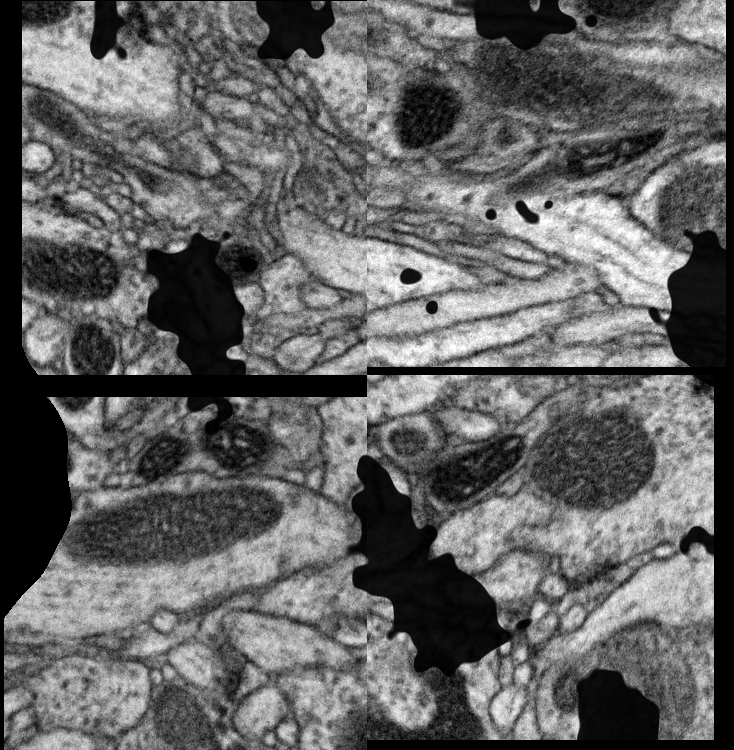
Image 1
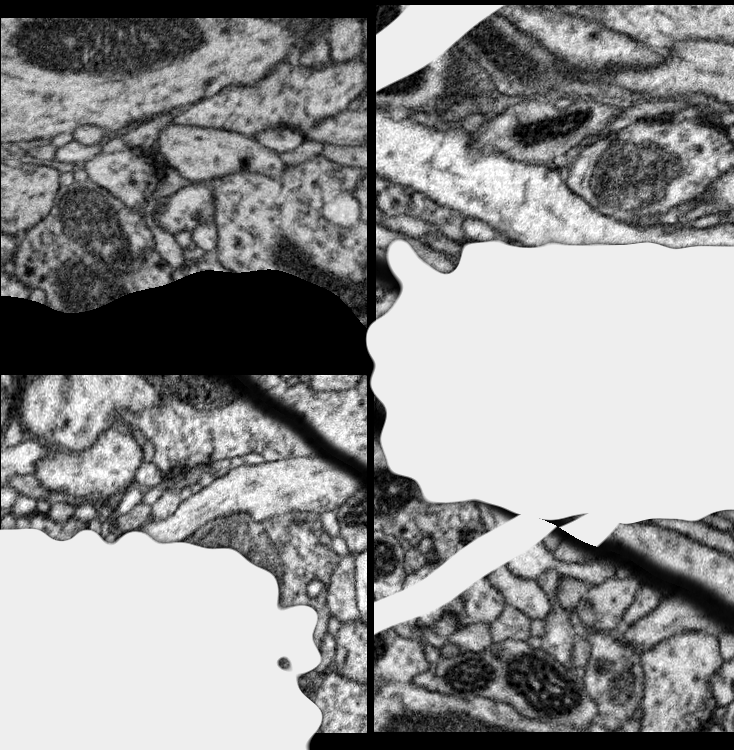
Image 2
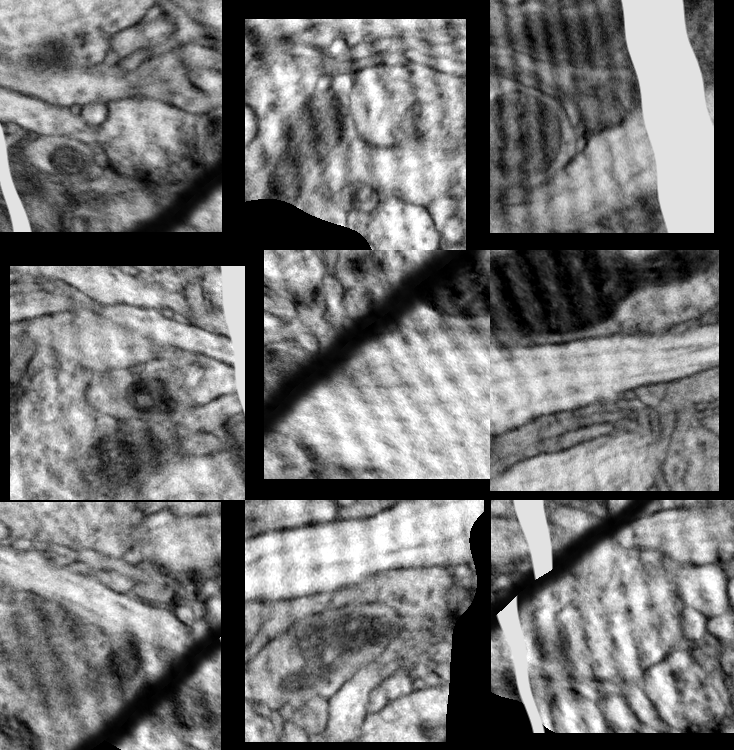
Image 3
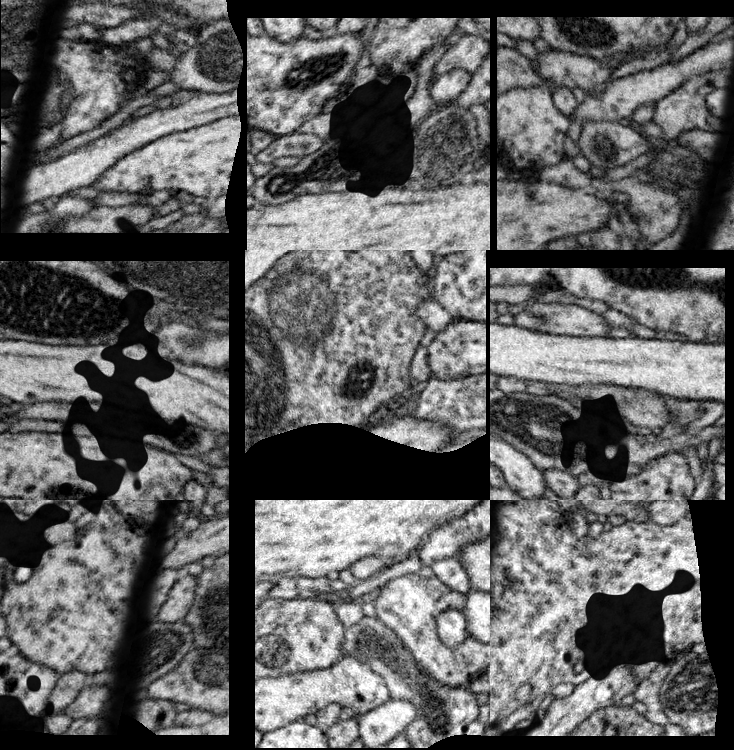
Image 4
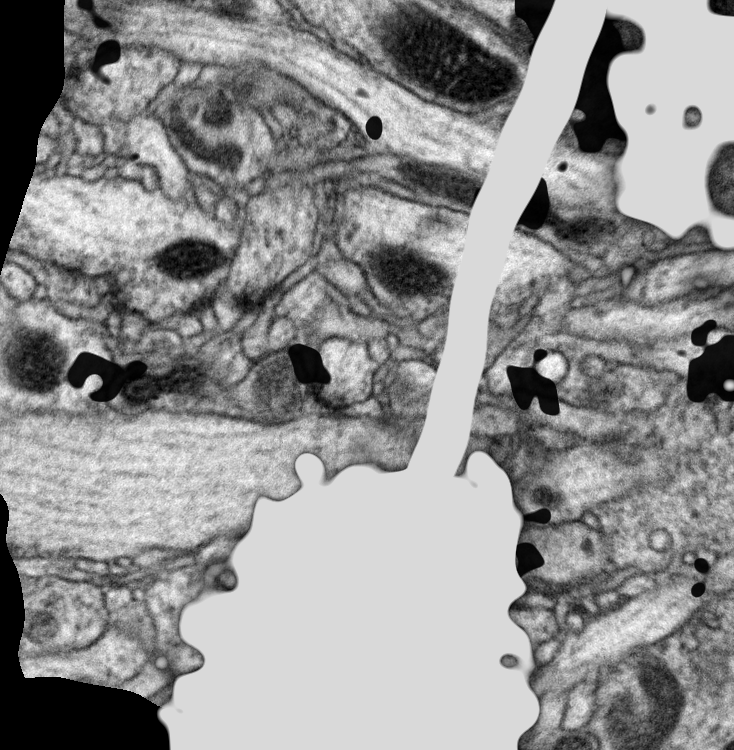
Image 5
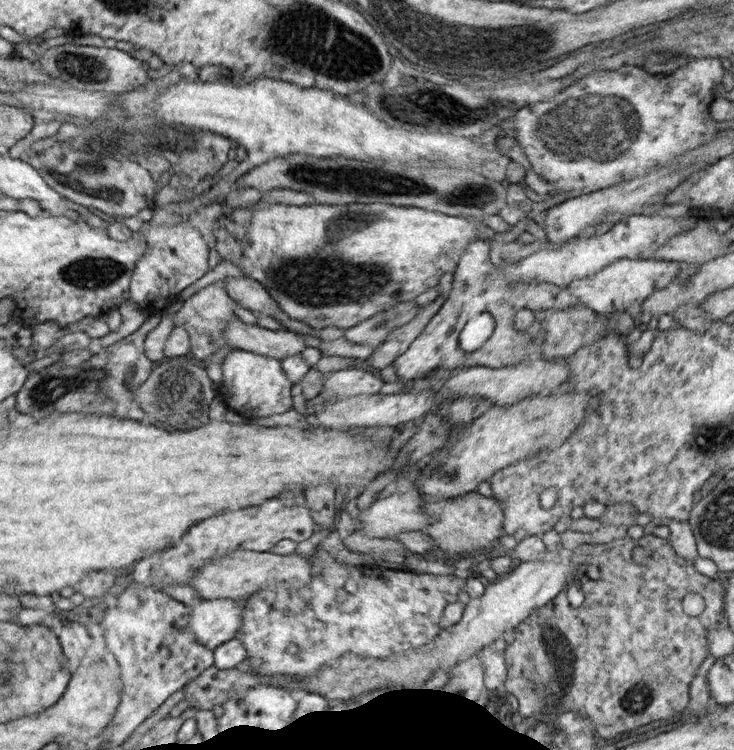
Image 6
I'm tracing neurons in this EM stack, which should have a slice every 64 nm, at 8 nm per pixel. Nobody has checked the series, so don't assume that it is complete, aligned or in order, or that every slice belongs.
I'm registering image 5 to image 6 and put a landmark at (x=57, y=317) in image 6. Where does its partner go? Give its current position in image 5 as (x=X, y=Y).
(x=147, y=309)

